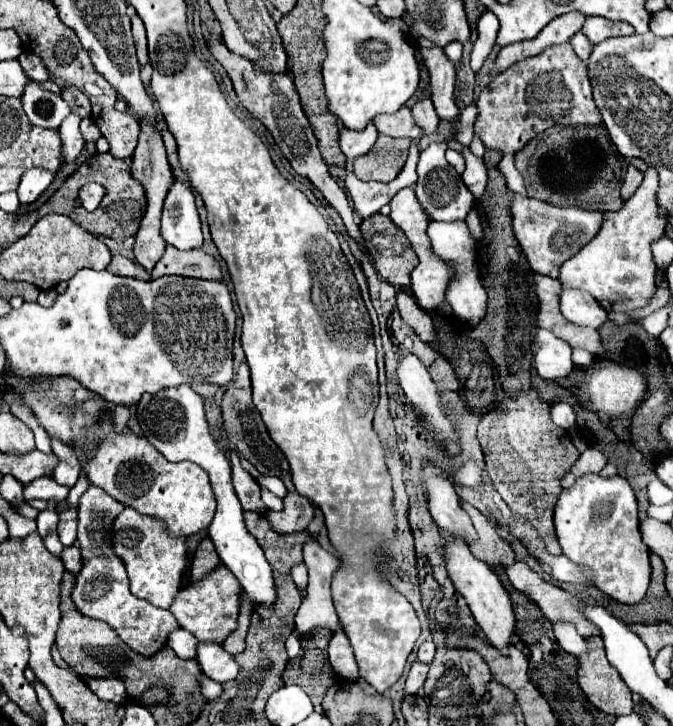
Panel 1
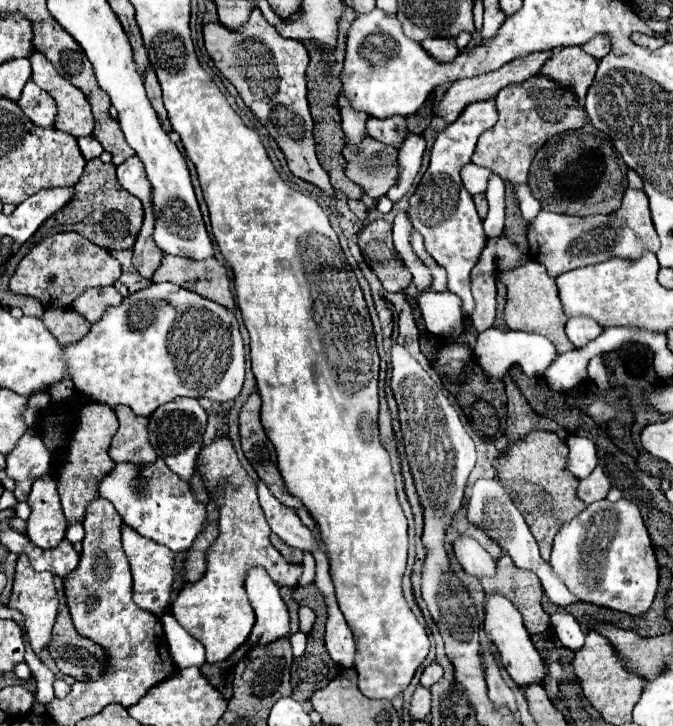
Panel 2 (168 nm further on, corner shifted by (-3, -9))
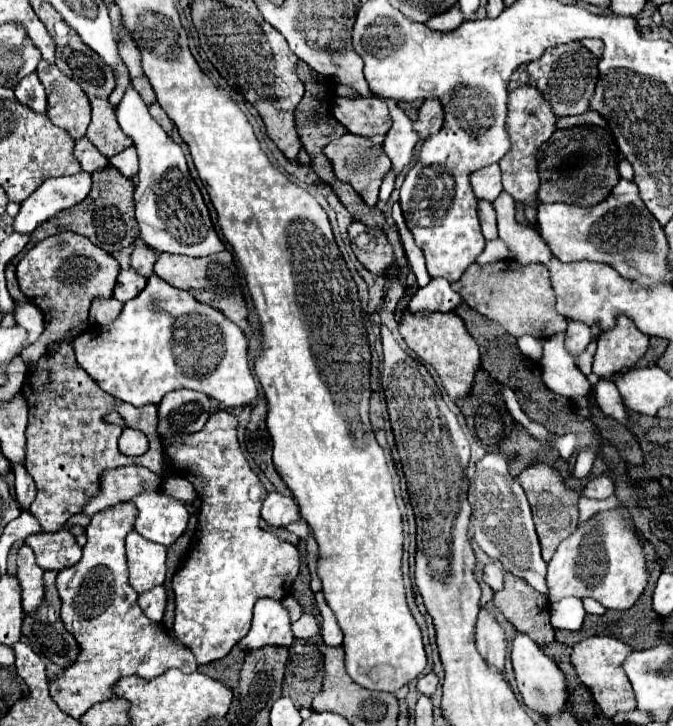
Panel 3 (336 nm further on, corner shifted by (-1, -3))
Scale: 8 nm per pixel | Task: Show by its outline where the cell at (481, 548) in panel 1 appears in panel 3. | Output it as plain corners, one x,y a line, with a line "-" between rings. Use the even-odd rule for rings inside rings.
513,574
505,576
505,588
495,592
495,606
515,626
517,632
531,636
537,646
553,642
553,626
549,622
549,606
545,596

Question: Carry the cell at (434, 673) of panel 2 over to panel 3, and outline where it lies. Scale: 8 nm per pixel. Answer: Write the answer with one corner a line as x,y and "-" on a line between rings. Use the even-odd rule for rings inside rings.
429,672
427,676
423,676
419,682
417,682
417,690
421,692
421,694
425,694
425,696
433,696
433,692
435,692
435,688
437,688
437,676
433,674
433,672

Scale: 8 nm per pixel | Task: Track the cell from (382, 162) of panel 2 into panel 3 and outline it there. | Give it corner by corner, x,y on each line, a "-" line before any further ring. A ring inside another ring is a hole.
345,132
341,138
335,138
327,144
323,148
323,154
329,158
335,178
341,178
341,182
351,184
353,190
363,198
363,202
367,202
367,206
375,206
379,202
381,180
391,168
391,160
383,152
381,144
373,144
369,138

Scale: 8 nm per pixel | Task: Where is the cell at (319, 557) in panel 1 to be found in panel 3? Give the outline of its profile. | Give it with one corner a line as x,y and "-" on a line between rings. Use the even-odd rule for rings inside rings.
277,492
267,494
263,502
261,516
271,524
271,526
287,526
293,520
299,520
299,508
291,496
281,496

